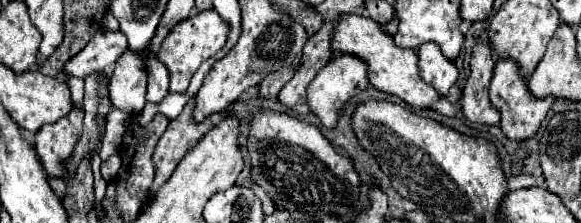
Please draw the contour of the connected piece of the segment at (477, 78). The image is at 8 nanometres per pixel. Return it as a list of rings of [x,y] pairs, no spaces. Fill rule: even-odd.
[[[475,45],[469,65],[471,65],[471,73],[463,87],[461,111],[471,123],[497,125],[499,111],[495,111],[495,107],[491,105],[489,95],[487,95],[493,67],[495,67],[489,45]]]

